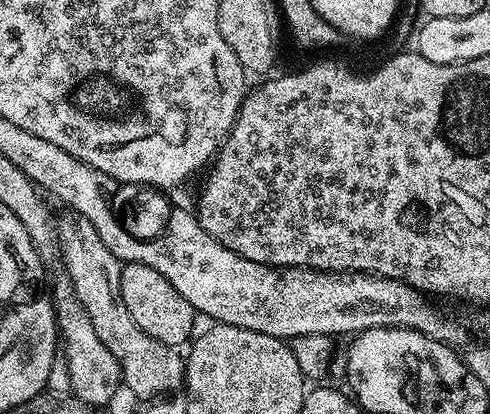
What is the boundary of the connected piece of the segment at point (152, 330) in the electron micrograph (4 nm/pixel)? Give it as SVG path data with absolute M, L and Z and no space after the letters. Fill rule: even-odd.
M123 264L121 298L125 302L125 310L133 314L133 322L137 322L137 326L141 326L149 338L157 338L157 342L165 342L170 348L179 348L192 339L197 321L195 308L189 306L189 302L185 302L185 298L181 298L181 294L169 286L169 281L153 270L153 266Z

